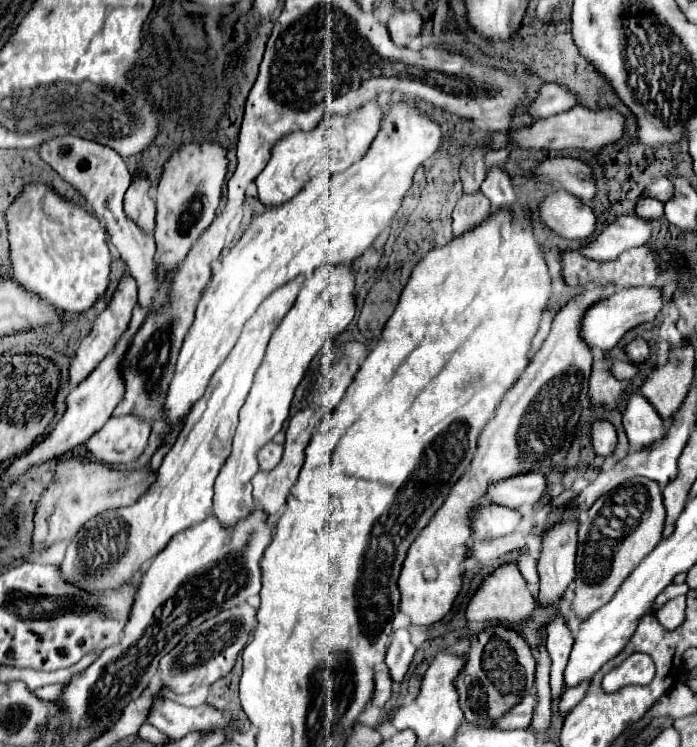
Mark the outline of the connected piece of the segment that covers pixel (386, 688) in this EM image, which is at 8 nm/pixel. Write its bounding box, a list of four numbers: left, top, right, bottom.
[373,671,393,707]

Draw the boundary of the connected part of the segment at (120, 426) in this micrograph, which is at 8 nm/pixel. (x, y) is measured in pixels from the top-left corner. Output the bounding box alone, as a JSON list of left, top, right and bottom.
[85,415,151,467]

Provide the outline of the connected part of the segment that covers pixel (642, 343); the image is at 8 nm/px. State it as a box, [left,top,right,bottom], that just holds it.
[625,337,651,363]

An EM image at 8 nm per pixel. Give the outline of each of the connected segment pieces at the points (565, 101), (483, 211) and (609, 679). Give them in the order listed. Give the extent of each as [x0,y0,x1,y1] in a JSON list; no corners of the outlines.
[[527,83,577,119],[453,191,491,237],[603,653,655,693]]

